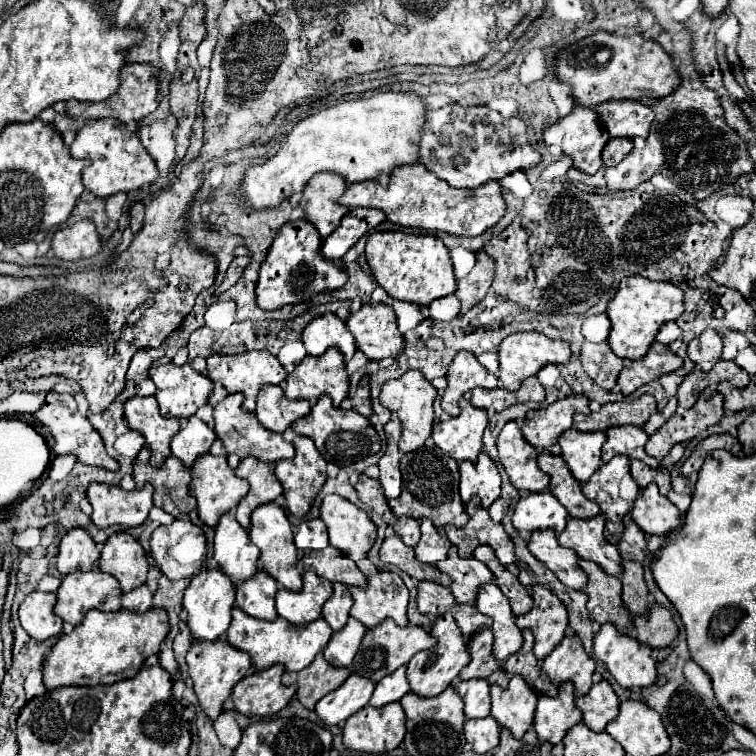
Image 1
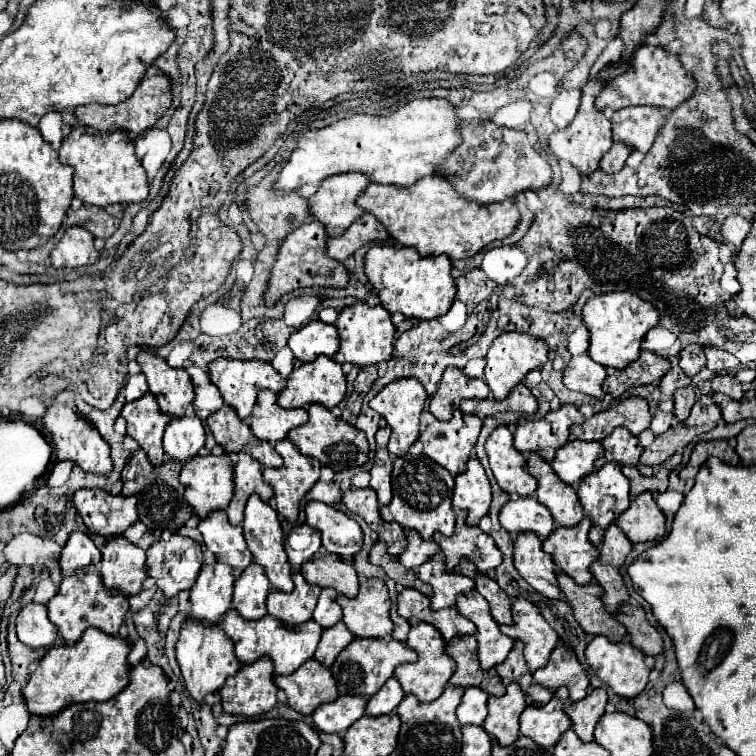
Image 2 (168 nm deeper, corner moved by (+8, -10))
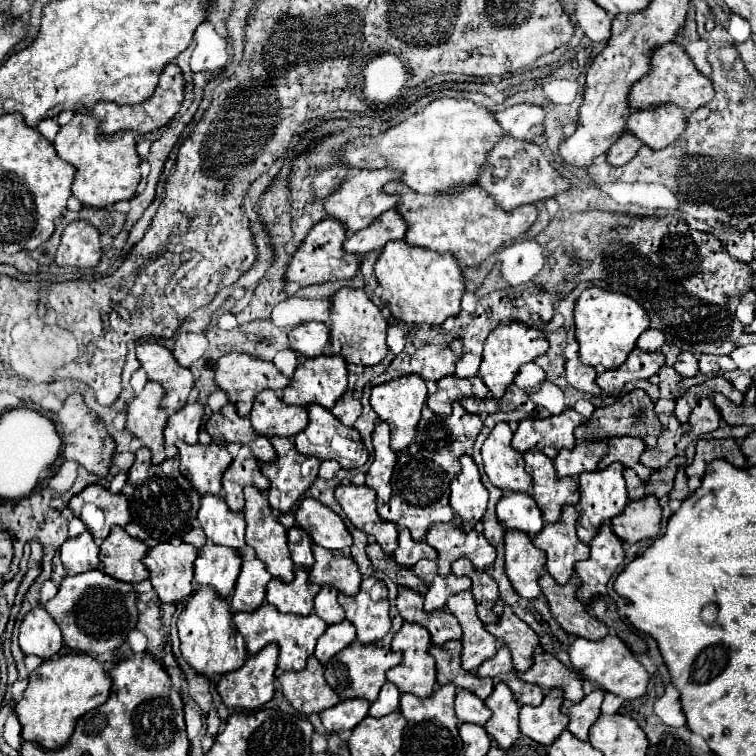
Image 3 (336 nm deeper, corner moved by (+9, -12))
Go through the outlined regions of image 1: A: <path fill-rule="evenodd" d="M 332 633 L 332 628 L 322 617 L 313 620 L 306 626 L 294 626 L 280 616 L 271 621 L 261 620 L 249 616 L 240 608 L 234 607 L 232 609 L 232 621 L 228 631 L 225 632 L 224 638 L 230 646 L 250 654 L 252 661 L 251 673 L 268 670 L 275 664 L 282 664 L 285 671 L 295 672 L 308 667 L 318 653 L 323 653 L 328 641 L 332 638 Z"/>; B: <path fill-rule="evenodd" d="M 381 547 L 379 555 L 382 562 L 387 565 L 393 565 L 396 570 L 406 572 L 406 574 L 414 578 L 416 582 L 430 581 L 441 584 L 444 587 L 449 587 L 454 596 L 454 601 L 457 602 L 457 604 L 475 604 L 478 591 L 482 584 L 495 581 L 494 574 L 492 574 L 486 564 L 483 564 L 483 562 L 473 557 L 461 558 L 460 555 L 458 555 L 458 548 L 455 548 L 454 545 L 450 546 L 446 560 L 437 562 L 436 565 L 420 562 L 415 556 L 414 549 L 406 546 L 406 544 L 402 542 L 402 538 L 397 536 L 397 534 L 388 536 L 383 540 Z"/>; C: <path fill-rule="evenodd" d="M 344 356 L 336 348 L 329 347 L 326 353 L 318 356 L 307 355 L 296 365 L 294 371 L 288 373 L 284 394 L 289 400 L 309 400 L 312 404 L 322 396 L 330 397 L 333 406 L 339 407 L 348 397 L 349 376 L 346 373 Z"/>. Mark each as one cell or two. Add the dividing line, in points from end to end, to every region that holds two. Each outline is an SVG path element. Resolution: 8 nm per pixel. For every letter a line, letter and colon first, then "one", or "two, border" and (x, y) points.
A: one
B: two, border (436, 565), (450, 579), (449, 586)
C: one

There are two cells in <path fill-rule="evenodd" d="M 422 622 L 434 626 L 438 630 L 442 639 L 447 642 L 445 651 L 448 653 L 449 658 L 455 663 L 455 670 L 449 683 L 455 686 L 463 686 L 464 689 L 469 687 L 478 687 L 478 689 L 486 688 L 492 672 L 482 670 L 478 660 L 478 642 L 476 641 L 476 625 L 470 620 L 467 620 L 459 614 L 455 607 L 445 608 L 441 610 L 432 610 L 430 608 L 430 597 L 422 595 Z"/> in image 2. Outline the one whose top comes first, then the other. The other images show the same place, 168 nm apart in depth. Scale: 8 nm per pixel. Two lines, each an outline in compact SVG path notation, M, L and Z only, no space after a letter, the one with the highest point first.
M422 595L422 622L434 626L445 642L465 635L476 635L477 629L470 620L459 614L455 607L441 610L430 608L430 597Z
M475 635L453 638L446 644L445 651L455 663L449 683L455 686L486 688L492 672L482 670L478 660L478 642Z

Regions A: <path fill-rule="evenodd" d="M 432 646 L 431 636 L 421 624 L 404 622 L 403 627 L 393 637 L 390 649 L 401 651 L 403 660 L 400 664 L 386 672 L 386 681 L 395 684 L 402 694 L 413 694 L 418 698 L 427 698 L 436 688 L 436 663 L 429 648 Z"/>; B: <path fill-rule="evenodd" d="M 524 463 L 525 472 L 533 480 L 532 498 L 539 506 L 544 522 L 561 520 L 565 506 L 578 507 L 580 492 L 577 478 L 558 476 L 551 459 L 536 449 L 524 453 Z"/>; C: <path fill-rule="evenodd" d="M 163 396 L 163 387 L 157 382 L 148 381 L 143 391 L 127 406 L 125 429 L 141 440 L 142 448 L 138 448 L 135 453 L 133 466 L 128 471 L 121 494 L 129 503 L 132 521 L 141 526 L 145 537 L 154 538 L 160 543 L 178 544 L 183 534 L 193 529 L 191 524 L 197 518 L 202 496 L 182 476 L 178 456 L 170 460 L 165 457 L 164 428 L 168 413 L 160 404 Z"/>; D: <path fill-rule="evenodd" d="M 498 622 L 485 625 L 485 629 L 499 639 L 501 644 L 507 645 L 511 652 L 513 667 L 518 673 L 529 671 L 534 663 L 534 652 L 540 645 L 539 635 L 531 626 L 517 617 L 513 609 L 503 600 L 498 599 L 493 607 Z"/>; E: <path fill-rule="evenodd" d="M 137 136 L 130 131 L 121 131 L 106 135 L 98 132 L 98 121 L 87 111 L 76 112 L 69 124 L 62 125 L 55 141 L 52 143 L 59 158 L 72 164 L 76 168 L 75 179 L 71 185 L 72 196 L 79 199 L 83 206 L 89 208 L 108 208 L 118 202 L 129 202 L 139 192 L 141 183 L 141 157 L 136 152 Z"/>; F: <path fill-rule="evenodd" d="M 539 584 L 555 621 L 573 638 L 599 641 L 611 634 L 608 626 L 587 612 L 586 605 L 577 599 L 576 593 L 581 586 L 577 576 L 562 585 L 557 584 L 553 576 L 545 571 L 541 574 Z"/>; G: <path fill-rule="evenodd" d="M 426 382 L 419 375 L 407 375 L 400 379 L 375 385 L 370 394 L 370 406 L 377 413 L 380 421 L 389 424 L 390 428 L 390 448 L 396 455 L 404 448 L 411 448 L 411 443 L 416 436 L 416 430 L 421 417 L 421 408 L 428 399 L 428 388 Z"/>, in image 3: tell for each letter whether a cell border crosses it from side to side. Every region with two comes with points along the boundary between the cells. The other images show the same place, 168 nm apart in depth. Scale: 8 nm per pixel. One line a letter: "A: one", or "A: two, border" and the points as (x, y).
A: one
B: one
C: two, border (142, 447), (146, 447), (150, 452), (150, 461), (153, 464), (161, 463), (165, 458)
D: one
E: one
F: one
G: one

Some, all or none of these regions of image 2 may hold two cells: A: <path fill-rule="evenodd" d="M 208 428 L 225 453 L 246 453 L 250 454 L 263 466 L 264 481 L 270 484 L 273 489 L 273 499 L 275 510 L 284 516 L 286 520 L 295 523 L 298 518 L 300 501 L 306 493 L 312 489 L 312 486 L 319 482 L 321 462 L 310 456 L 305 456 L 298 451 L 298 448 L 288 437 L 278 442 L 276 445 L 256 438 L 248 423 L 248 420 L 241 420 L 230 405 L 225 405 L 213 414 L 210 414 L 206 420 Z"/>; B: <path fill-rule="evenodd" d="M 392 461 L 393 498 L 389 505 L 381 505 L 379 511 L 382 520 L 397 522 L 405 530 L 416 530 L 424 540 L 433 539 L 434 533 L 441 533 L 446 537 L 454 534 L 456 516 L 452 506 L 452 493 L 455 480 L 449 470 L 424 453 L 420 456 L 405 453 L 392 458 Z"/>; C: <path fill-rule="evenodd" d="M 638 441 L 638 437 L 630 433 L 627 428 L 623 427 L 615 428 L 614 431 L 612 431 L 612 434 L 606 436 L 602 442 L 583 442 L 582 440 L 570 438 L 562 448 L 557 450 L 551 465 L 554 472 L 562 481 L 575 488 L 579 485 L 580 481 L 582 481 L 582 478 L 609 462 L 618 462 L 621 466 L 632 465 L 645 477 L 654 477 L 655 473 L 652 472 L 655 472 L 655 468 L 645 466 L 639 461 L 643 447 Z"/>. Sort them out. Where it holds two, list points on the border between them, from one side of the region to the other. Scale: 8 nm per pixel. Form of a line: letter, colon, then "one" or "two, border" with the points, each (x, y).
A: two, border (274, 445), (273, 448), (282, 462), (278, 467), (263, 467)
B: one
C: two, border (601, 442), (603, 453), (594, 462), (595, 468)

